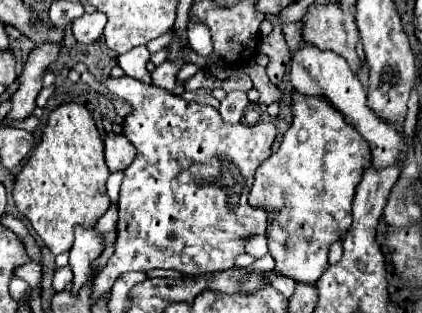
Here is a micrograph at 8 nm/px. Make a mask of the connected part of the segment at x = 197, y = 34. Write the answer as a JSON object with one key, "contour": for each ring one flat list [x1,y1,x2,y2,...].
{"contour":[[188,24,188,42,190,48,194,48,194,52,198,52,200,56,210,56,212,44,210,30,206,28,206,24]]}

